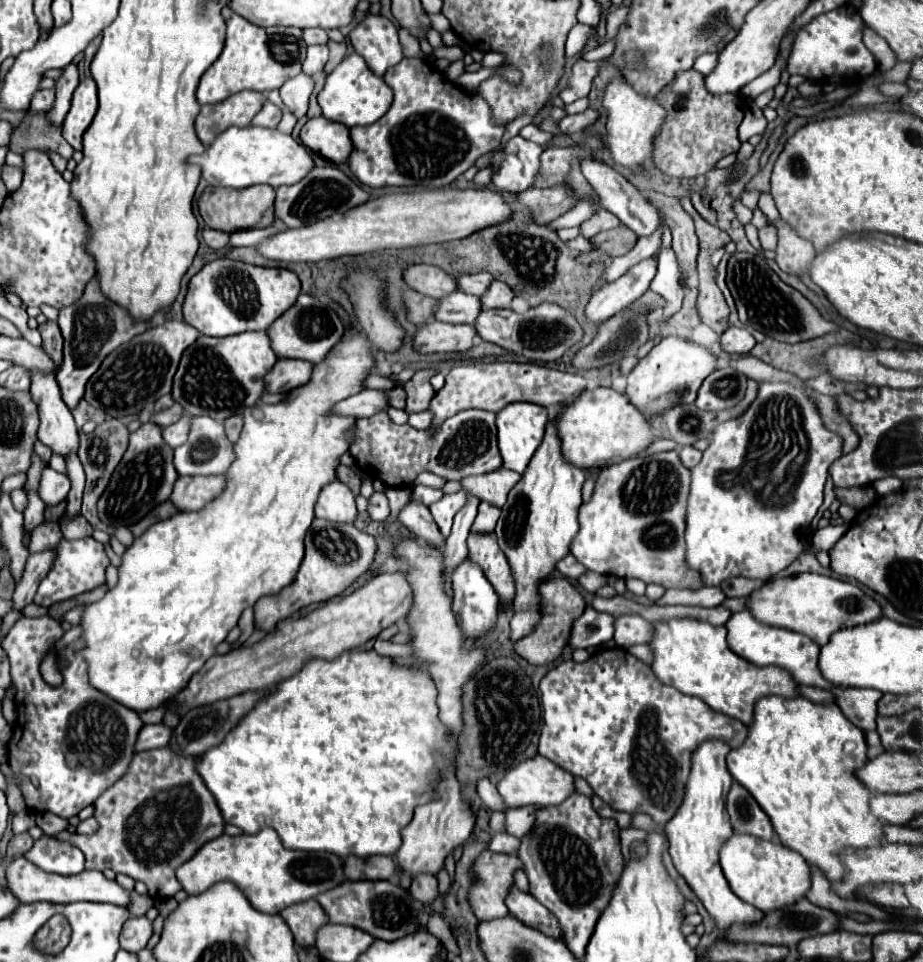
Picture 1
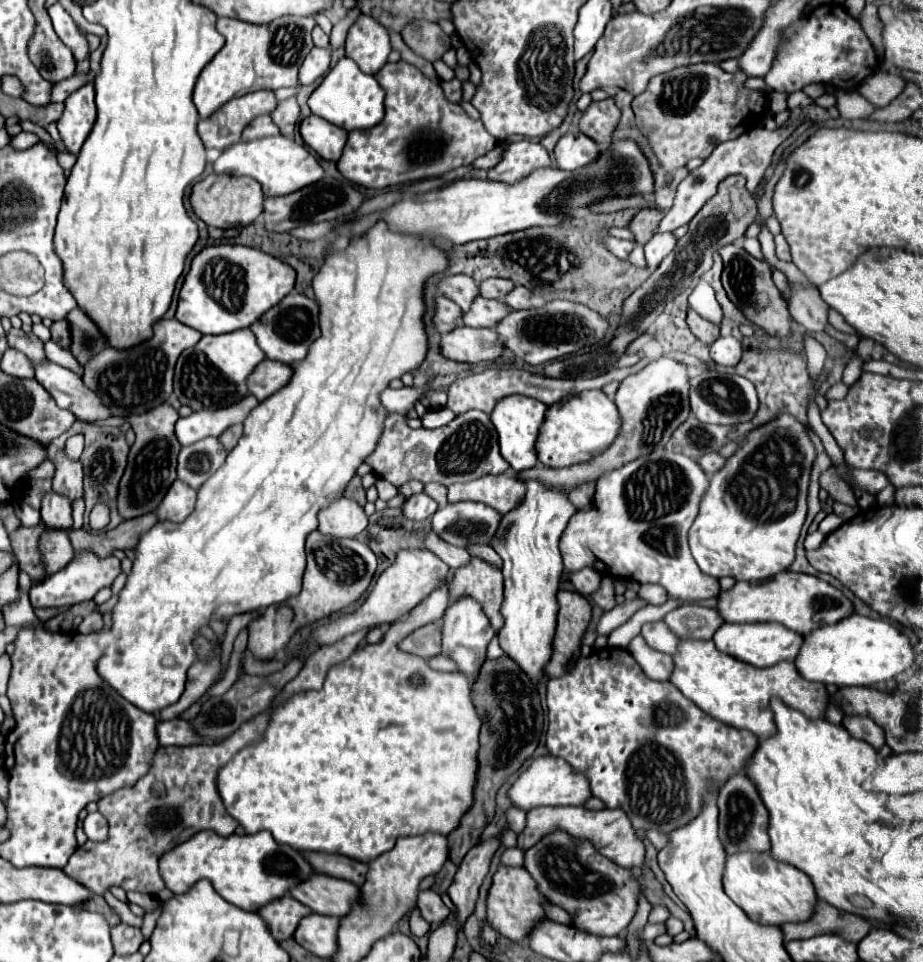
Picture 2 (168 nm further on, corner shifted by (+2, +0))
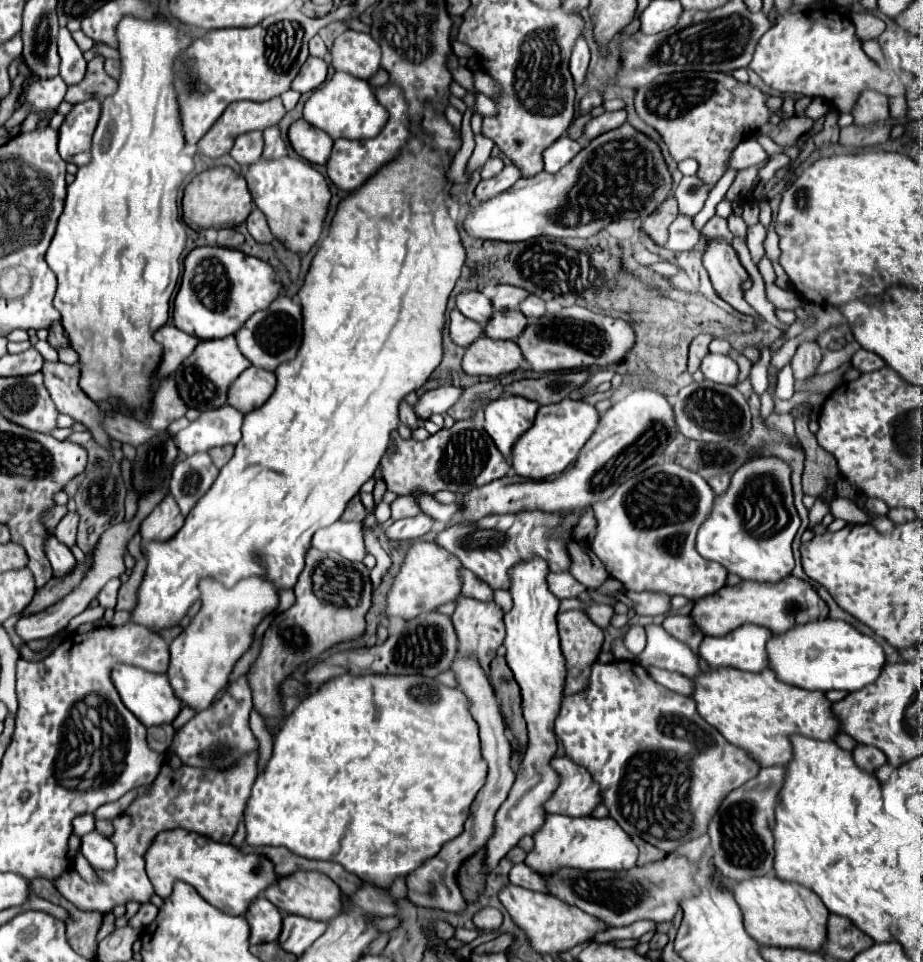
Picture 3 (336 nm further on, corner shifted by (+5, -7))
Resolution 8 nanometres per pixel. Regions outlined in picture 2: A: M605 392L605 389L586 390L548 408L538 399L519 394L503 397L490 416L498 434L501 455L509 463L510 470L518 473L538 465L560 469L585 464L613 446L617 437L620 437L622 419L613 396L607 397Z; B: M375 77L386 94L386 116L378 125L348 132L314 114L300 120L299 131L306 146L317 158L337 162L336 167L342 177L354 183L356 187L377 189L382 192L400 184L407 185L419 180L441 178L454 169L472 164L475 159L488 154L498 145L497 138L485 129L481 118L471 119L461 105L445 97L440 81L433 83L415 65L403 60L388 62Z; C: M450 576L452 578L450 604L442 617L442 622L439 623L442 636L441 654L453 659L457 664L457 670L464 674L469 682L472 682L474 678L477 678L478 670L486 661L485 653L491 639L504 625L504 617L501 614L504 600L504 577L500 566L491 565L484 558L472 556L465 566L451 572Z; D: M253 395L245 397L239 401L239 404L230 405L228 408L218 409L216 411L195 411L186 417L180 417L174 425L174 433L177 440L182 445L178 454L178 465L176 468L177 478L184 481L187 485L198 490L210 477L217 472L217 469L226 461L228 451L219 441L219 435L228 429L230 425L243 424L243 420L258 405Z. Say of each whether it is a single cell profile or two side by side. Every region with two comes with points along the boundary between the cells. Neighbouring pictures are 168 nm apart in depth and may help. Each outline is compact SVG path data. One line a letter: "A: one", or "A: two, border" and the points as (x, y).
A: two, border (547, 408), (535, 443), (539, 464)
B: two, border (348, 132), (342, 152), (335, 161)
C: two, border (450, 602), (458, 596), (474, 597), (496, 631)
D: two, border (218, 438), (209, 435), (200, 438), (190, 445), (182, 446)

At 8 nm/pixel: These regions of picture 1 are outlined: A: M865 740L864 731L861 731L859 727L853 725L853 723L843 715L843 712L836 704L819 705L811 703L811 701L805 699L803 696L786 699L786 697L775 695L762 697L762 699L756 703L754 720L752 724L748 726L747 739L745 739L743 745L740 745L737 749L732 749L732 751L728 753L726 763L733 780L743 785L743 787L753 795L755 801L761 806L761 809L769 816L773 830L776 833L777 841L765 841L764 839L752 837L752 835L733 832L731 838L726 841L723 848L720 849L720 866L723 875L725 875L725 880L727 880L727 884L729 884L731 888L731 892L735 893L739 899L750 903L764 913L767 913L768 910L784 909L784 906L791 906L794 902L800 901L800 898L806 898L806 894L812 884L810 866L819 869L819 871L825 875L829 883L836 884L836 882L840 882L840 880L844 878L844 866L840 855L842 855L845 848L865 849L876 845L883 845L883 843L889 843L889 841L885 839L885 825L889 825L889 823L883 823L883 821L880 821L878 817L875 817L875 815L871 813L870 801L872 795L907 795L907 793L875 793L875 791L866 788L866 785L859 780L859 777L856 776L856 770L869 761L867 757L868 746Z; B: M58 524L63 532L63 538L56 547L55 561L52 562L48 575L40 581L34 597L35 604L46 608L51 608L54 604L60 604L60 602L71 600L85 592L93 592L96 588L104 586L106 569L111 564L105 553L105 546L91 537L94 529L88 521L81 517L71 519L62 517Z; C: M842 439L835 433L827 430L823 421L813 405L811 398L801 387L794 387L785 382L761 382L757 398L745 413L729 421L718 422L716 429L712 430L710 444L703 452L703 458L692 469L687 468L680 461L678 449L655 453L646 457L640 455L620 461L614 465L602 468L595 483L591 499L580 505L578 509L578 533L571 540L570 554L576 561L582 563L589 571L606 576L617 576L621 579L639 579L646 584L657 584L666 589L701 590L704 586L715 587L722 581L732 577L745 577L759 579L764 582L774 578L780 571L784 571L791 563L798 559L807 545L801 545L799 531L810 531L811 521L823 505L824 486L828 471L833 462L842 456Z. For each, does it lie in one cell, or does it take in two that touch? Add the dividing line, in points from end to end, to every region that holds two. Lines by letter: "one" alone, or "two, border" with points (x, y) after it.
A: two, border (777, 841), (795, 850), (809, 866)
B: two, border (90, 537), (76, 538), (63, 538)
C: two, border (690, 469), (684, 558), (686, 564), (699, 574), (704, 585)

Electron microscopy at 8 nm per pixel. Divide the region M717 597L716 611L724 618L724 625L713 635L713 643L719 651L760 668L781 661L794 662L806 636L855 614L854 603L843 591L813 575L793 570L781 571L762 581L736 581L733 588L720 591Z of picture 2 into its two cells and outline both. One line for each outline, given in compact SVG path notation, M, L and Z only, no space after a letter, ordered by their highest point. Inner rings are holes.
M793 570L781 571L773 577L762 581L736 581L735 586L729 591L720 591L716 611L729 623L773 623L784 625L786 629L792 629L805 638L816 629L827 625L840 624L846 617L855 614L854 603L845 597L843 591L837 587L805 573L795 573Z
M724 622L724 625L721 625L713 635L712 641L719 651L760 668L771 667L781 661L794 662L804 646L804 638L801 634L786 629L784 625L773 623Z

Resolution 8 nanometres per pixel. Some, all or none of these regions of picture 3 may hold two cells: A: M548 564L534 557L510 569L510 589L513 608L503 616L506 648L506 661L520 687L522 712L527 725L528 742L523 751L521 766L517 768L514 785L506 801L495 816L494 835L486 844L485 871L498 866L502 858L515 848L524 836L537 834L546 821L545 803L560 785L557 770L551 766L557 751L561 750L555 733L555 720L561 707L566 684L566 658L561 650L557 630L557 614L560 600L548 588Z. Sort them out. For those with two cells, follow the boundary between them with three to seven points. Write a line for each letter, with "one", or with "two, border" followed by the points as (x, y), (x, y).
A: one

